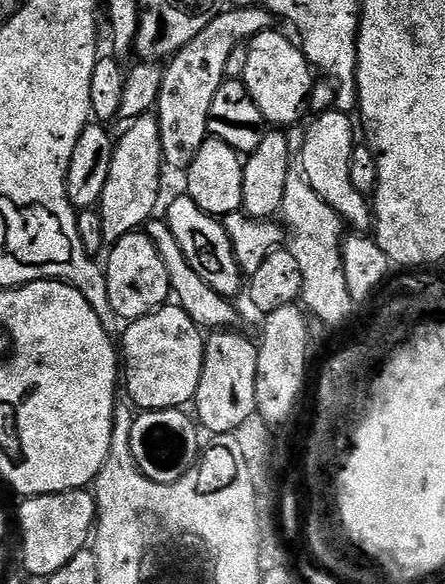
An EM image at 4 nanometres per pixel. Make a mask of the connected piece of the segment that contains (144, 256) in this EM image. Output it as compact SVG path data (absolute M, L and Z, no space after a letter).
M135 231L124 235L124 239L113 242L105 254L104 272L108 283L108 299L114 308L114 314L123 322L129 323L144 315L154 313L171 300L170 280L156 251L154 240L144 231Z

